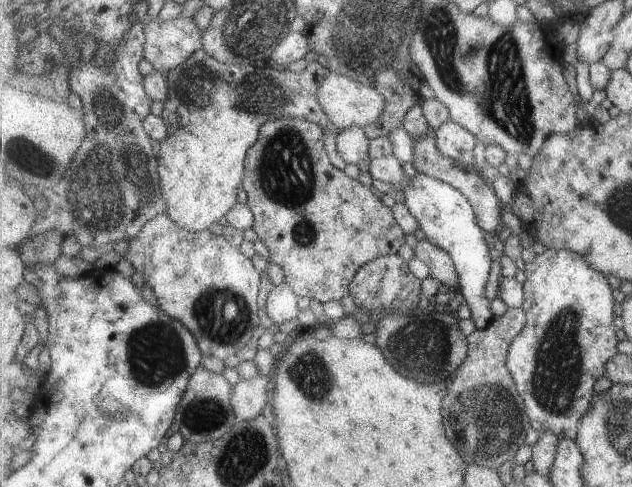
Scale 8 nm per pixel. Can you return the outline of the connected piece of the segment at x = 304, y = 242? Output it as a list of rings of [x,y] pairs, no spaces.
[[[284,117],[270,121],[264,129],[262,129],[262,137],[258,141],[258,145],[254,145],[254,149],[250,151],[248,157],[248,175],[246,175],[246,183],[243,186],[248,193],[248,203],[256,214],[255,231],[260,239],[266,243],[271,252],[271,261],[279,264],[285,271],[286,279],[299,296],[308,296],[322,303],[326,301],[343,300],[352,294],[352,284],[354,283],[357,273],[371,261],[384,256],[391,256],[400,253],[400,249],[406,245],[406,231],[402,229],[393,208],[388,207],[382,200],[380,195],[373,187],[366,187],[362,181],[353,179],[342,169],[338,169],[332,161],[330,161],[330,153],[326,151],[326,133],[324,127],[298,117]]]

